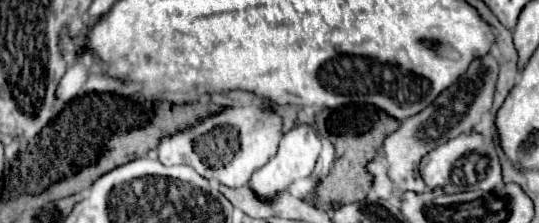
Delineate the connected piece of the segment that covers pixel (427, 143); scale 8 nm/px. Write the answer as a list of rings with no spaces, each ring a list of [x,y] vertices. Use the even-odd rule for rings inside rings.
[[[493,53],[473,59],[463,77],[459,77],[449,89],[445,89],[429,107],[405,119],[401,127],[385,139],[383,147],[385,147],[385,159],[389,163],[389,177],[401,191],[407,191],[407,189],[419,191],[419,193],[425,191],[425,183],[419,175],[421,159],[433,147],[439,147],[441,143],[445,143],[445,139],[471,131],[481,121],[481,115],[491,109],[497,77],[499,77],[499,63],[493,57]]]

